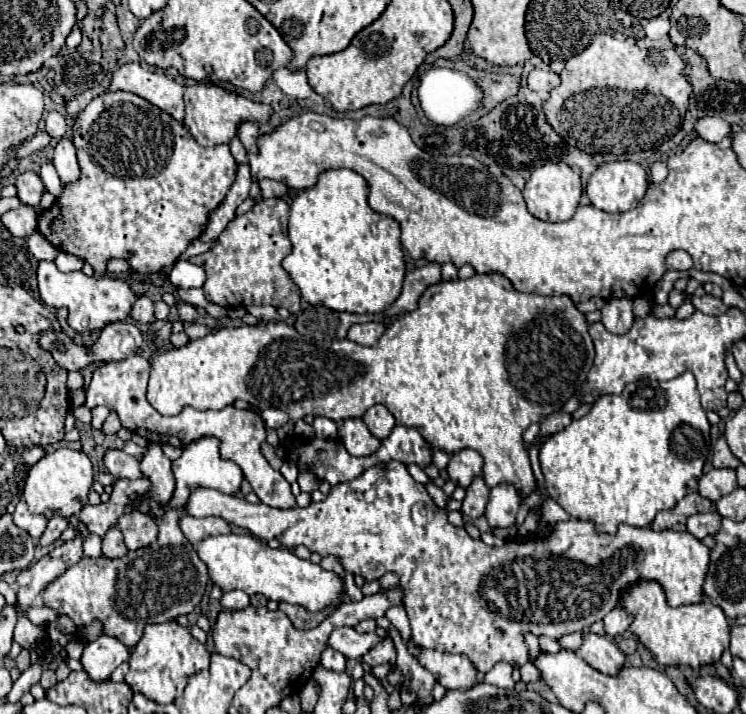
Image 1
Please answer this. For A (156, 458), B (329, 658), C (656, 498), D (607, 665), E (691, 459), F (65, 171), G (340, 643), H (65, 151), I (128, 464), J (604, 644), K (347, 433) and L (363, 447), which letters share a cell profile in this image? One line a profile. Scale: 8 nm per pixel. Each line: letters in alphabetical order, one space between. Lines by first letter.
A
B
C E
D J
F H
G
I
K L

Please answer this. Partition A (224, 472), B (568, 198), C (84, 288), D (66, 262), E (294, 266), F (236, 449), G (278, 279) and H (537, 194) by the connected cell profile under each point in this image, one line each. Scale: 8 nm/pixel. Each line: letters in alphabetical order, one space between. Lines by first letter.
A
B H
C
D
E
F
G

